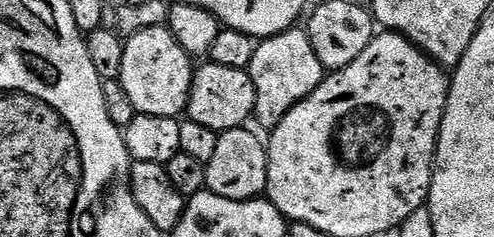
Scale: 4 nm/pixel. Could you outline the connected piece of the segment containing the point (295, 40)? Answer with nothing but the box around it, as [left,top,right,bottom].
[248,27,324,131]

